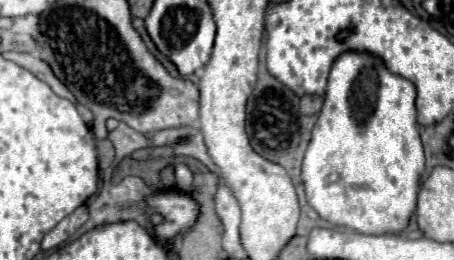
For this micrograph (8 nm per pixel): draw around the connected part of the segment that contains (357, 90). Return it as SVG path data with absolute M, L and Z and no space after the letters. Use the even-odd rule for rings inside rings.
M344 50L334 60L328 76L324 106L318 114L318 122L312 130L312 140L302 164L302 182L308 204L320 214L320 218L362 234L392 234L406 228L408 218L416 208L418 182L424 172L424 150L416 124L414 100L414 84L392 74L374 54Z

